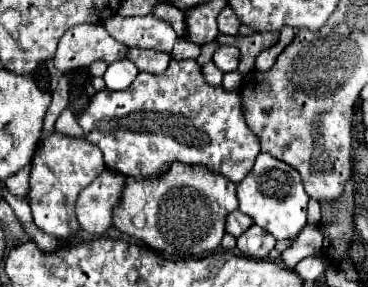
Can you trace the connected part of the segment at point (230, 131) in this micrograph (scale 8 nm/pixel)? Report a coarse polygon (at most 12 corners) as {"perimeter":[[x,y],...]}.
{"perimeter":[[195,60],[81,114],[107,168],[203,164],[239,182],[259,138]]}

